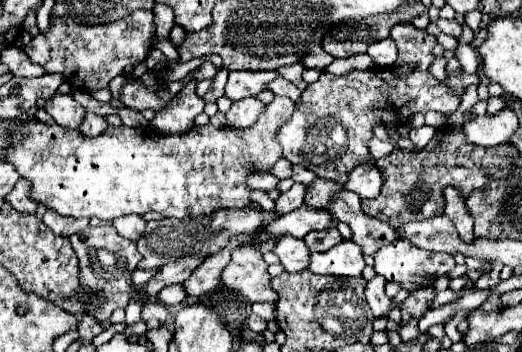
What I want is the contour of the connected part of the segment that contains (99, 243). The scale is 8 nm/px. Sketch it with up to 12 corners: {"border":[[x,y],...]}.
{"border":[[113,226],[71,236],[87,314],[99,322],[135,296],[143,320],[165,324],[161,302],[131,292],[141,260]]}

